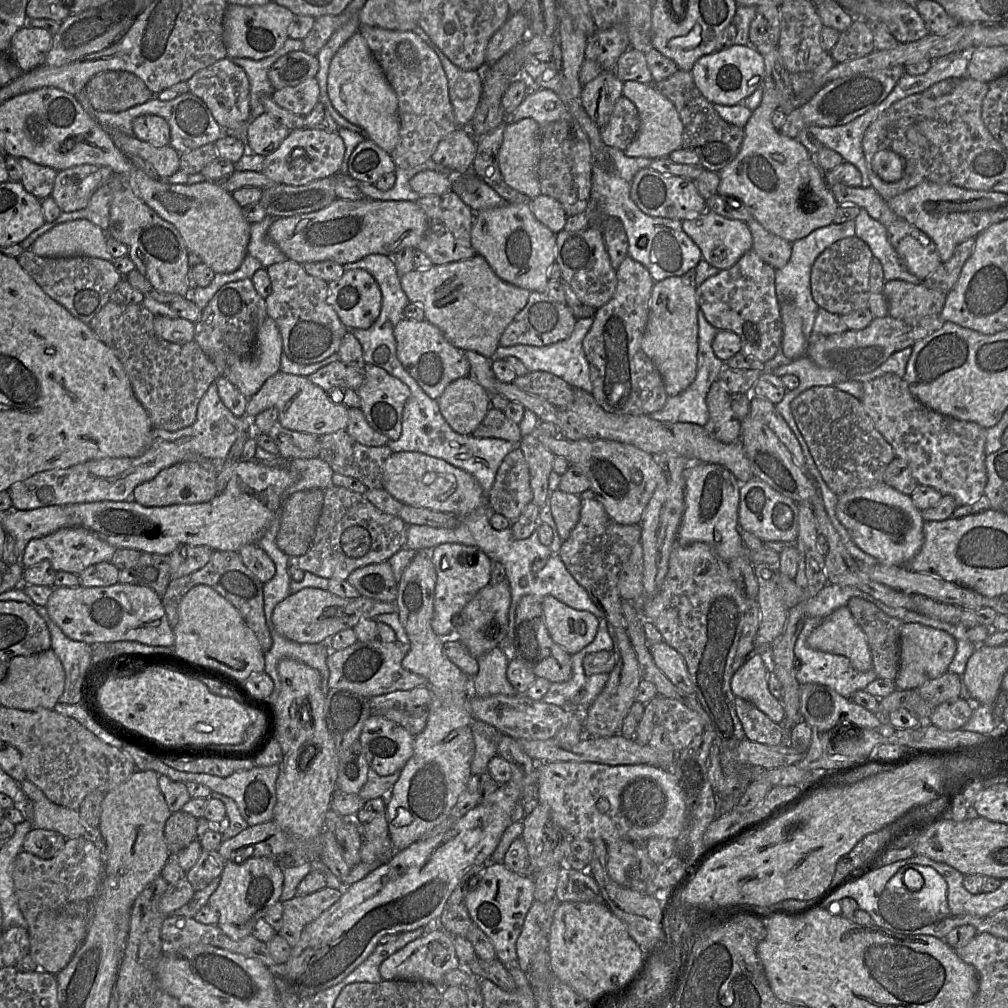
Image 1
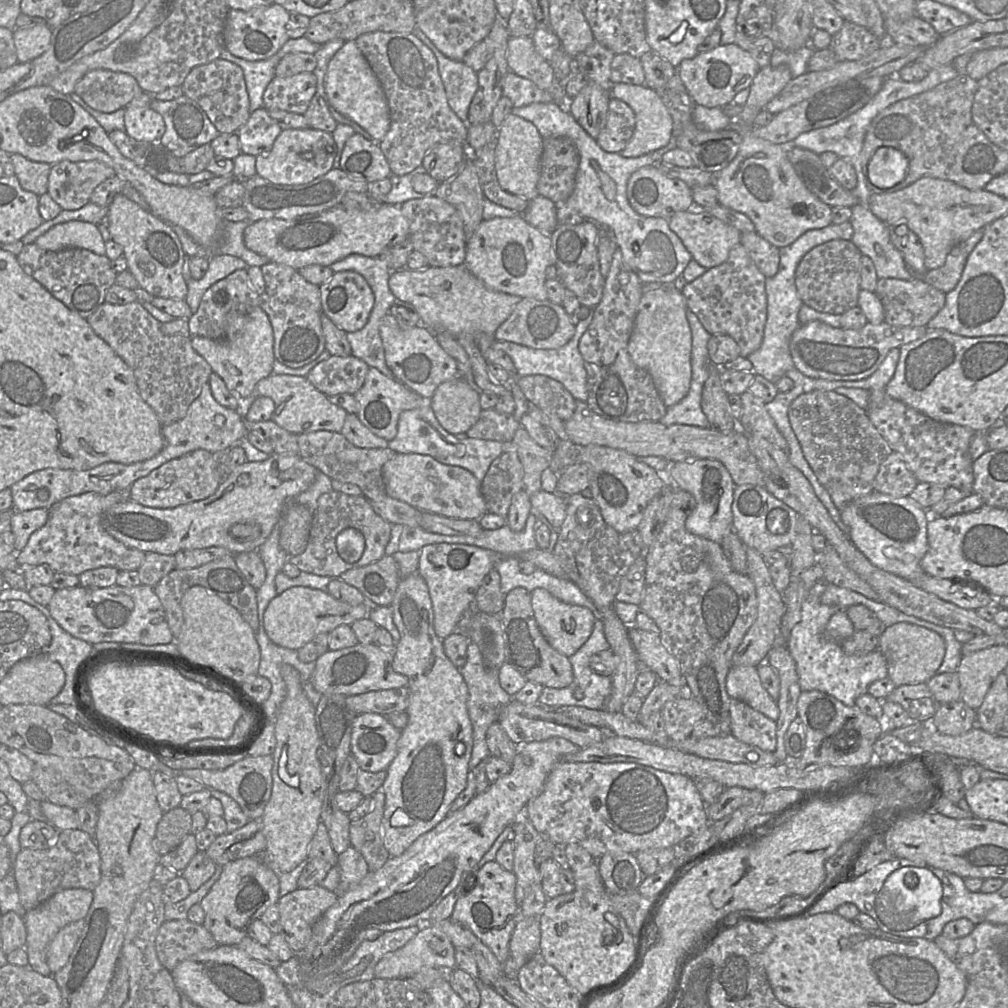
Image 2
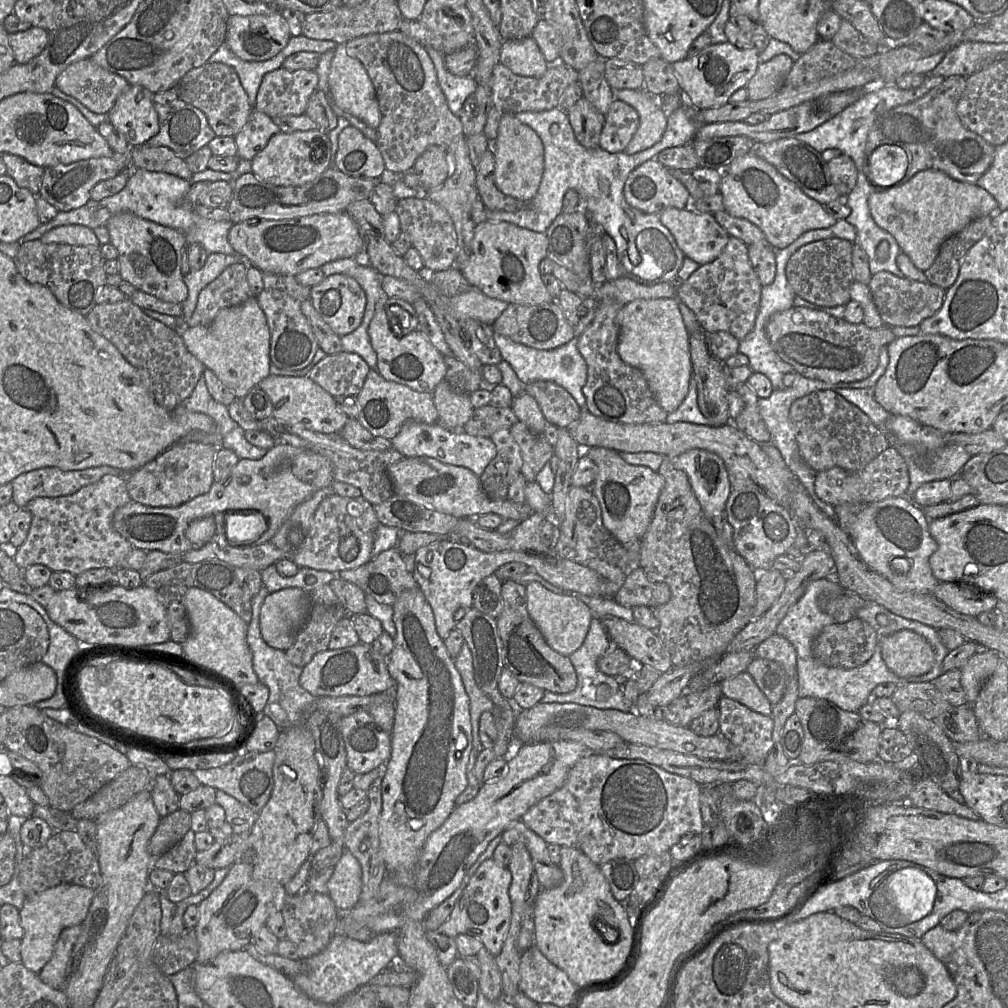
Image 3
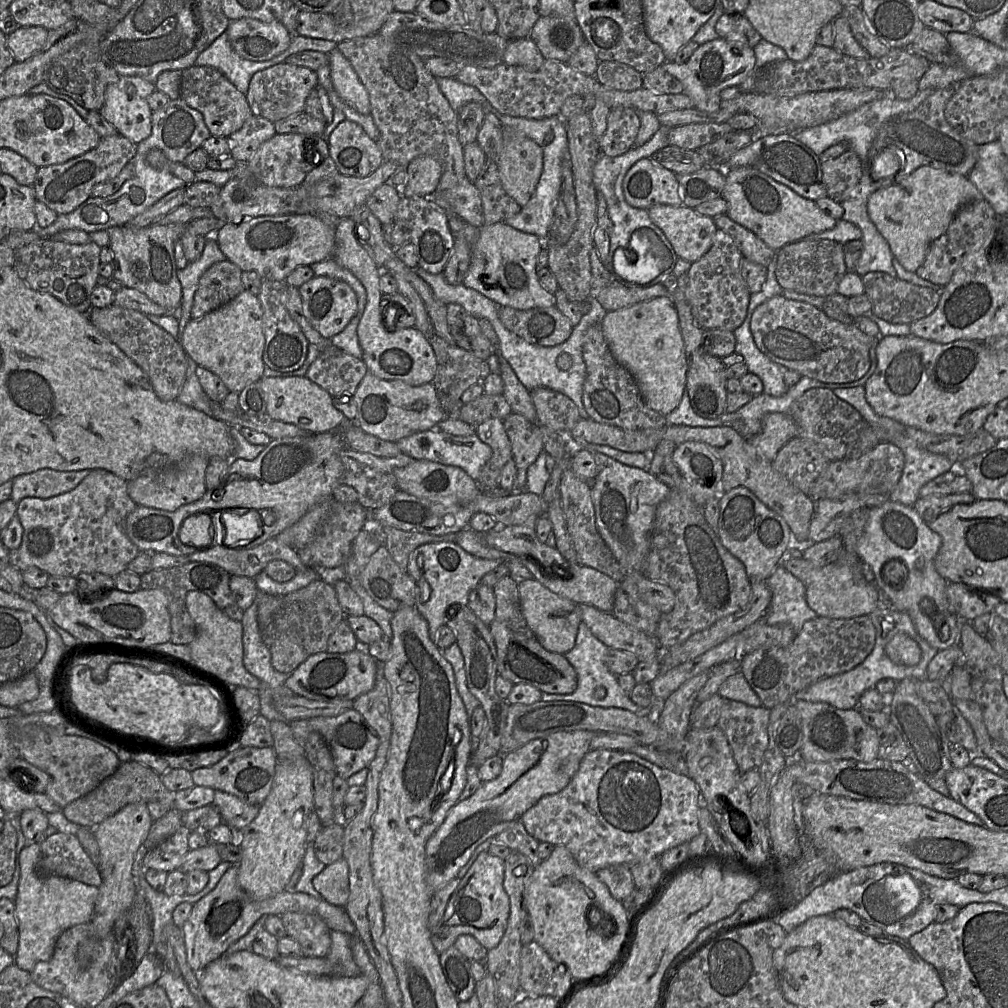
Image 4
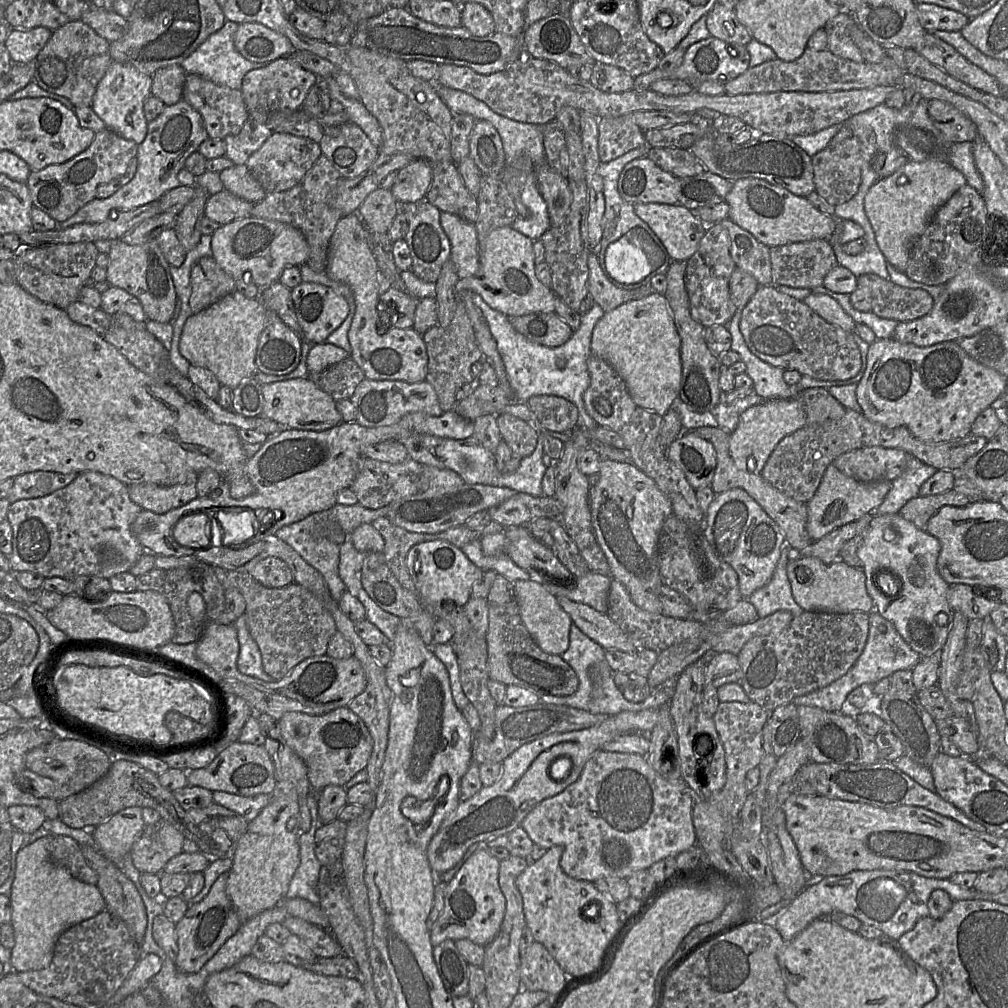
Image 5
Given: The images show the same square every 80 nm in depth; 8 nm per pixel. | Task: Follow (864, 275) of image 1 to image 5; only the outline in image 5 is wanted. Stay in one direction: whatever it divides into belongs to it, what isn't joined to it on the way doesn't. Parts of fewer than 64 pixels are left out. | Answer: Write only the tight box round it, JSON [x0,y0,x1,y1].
[769,239,838,288]

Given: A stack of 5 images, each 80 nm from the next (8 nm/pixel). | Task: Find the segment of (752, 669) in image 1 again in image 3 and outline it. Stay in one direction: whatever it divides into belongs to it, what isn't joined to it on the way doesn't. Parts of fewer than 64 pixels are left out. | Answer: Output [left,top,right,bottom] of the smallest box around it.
[720,672,773,716]

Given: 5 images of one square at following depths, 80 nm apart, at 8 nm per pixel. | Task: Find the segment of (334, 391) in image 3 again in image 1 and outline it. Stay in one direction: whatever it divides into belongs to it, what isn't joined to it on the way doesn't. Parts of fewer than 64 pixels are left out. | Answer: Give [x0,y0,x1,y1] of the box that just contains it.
[308,361,365,392]

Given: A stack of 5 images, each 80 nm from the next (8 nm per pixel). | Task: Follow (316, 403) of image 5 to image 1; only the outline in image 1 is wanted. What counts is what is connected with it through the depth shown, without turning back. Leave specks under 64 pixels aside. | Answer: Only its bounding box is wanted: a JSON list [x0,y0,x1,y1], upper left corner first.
[245,371,348,437]

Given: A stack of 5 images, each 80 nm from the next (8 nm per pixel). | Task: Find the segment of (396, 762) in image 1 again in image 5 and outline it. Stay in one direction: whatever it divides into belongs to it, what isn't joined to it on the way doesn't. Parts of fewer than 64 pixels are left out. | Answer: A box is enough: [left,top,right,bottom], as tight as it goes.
[281,706,373,791]

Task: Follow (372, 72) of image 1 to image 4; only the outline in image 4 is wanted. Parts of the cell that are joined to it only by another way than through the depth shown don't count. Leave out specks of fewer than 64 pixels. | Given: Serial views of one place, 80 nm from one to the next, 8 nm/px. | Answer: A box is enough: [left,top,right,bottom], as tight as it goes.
[328,48,371,114]

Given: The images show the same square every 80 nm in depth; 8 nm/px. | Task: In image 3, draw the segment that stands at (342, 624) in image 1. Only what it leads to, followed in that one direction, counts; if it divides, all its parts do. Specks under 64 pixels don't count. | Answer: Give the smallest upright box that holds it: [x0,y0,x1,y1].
[260,588,310,651]

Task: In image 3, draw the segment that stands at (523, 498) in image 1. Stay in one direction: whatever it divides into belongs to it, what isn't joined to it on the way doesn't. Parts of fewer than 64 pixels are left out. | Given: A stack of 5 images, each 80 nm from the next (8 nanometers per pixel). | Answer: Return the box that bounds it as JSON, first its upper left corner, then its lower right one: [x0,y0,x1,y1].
[479,429,521,499]

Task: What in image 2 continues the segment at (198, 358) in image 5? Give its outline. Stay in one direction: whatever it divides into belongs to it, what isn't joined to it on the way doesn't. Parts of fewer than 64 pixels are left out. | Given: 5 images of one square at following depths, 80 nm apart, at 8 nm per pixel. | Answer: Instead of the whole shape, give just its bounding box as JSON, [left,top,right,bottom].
[190,306,274,400]

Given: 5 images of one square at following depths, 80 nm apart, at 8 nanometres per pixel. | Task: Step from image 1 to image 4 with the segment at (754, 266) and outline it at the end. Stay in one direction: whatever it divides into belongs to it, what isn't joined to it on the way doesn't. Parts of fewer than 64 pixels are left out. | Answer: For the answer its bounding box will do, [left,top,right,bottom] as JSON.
[685,229,751,332]

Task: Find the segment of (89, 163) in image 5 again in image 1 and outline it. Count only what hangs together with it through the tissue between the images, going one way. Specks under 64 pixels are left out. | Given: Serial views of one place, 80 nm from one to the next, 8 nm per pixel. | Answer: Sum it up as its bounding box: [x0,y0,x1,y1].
[51,164,113,212]

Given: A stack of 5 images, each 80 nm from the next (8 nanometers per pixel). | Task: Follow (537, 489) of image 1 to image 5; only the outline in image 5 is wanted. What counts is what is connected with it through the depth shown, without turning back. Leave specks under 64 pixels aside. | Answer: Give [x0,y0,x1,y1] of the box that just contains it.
[496,414,539,458]

